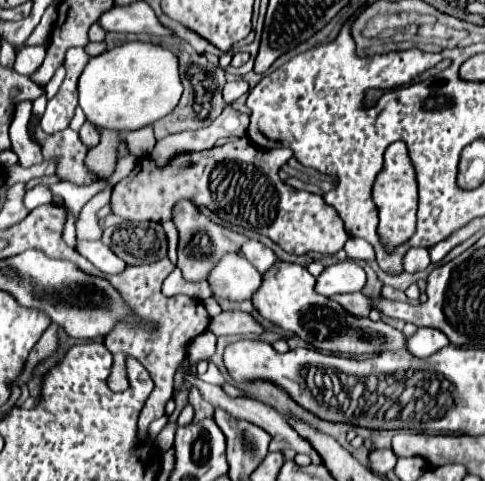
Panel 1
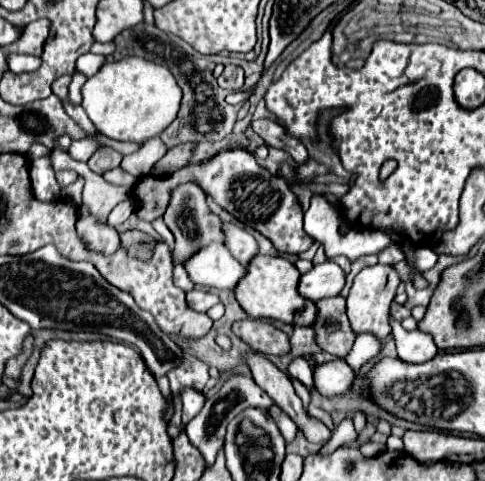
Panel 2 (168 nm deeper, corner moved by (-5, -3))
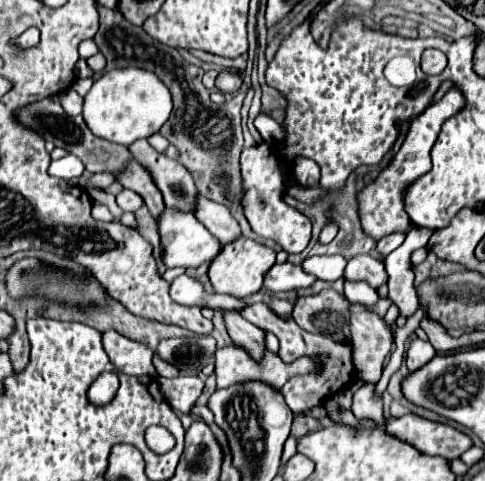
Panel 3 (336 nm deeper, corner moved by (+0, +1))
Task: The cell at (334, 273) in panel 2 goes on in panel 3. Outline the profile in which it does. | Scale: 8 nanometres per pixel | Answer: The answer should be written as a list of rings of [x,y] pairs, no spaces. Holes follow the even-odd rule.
[[[275,263],[269,271],[267,271],[267,279],[265,279],[265,289],[269,291],[297,291],[301,287],[311,287],[315,281],[313,275],[305,273],[299,265],[293,263]]]

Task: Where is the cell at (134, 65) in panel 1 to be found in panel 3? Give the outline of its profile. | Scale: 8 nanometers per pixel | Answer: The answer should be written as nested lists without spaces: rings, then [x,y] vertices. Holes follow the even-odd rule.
[[[137,67],[113,69],[101,75],[93,83],[83,103],[83,117],[87,127],[97,137],[119,145],[131,145],[137,139],[151,137],[163,127],[171,111],[173,111],[173,105],[171,105],[169,89],[159,81],[155,73],[137,69]]]

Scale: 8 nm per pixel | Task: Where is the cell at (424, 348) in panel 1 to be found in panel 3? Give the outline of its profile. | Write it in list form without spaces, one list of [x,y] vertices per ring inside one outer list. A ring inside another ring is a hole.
[[[413,339],[411,347],[407,351],[405,363],[407,363],[409,371],[415,371],[415,369],[421,369],[423,365],[427,365],[433,357],[435,357],[435,349],[431,343],[421,341],[421,339]]]

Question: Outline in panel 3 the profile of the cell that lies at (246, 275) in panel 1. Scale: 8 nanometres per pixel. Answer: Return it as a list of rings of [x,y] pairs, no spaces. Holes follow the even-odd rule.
[[[163,209],[163,213],[157,217],[157,233],[161,239],[161,259],[167,267],[199,267],[203,263],[211,263],[219,251],[221,245],[215,241],[211,233],[197,221],[193,213],[179,213],[179,209]]]

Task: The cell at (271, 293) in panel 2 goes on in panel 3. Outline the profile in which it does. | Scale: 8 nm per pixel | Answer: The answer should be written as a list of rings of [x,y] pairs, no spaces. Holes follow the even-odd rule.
[[[241,235],[231,245],[225,245],[221,249],[219,257],[215,257],[215,261],[211,261],[209,279],[213,283],[215,293],[227,293],[233,297],[247,297],[247,295],[257,293],[261,289],[263,277],[271,269],[271,263],[275,263],[275,251],[273,249]]]

